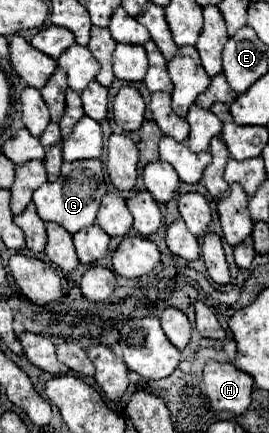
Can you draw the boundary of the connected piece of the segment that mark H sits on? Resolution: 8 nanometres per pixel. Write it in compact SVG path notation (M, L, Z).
M209 361L203 371L205 395L215 411L231 411L243 415L251 403L253 379L233 363Z

